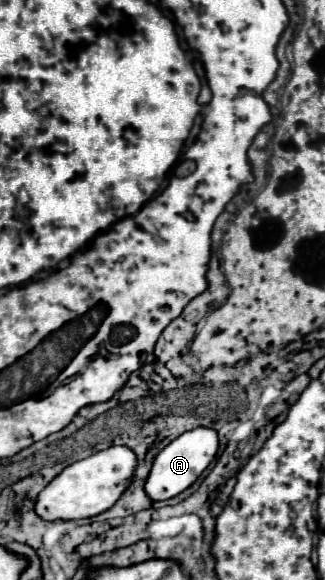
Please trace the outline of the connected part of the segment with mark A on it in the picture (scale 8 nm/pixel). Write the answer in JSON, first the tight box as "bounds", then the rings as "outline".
{"bounds":[144,427,218,501],"outline":[[[198,427],[198,429],[192,429],[192,431],[182,433],[180,437],[176,437],[168,447],[164,447],[156,455],[156,459],[152,463],[152,469],[150,469],[150,475],[146,479],[146,485],[144,485],[146,495],[152,501],[166,501],[166,499],[172,499],[172,497],[180,495],[212,463],[216,451],[218,451],[218,435],[216,435],[214,429]]]}

